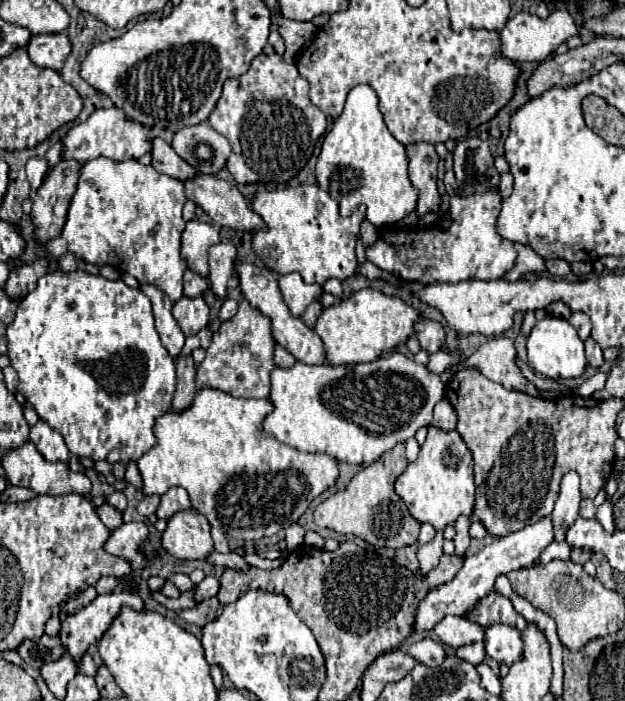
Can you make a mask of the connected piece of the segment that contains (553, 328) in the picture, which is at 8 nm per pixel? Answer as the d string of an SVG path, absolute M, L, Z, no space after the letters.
M545 316L535 324L527 338L527 356L529 356L529 366L545 376L545 378L577 378L585 370L585 352L583 352L583 342L577 334L577 330L565 320L557 316Z

